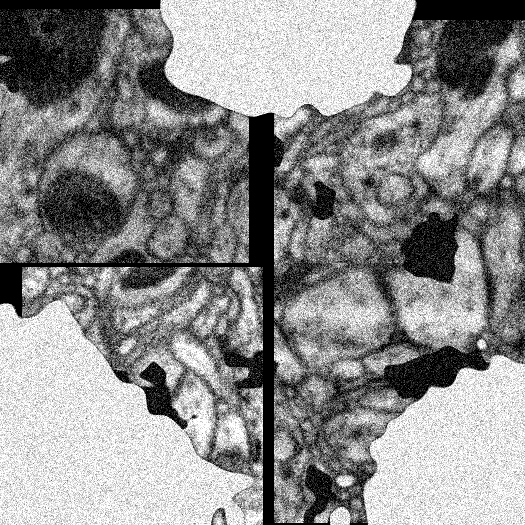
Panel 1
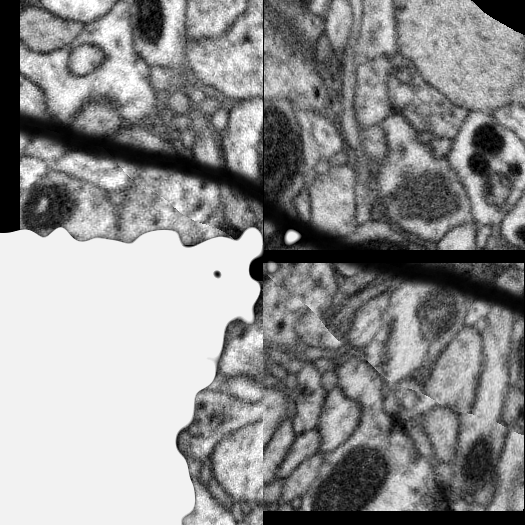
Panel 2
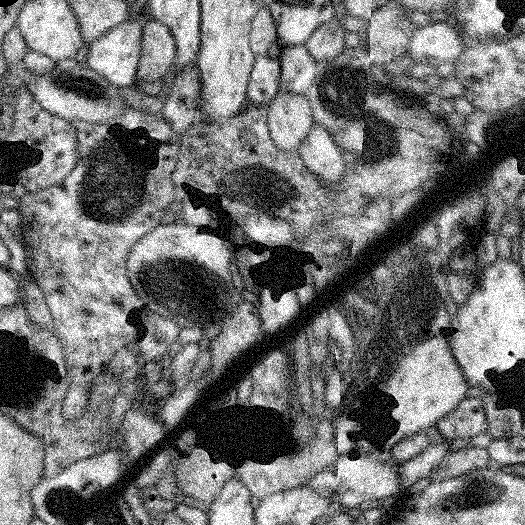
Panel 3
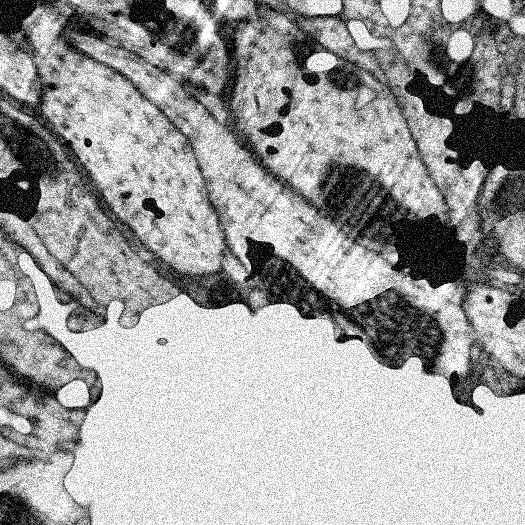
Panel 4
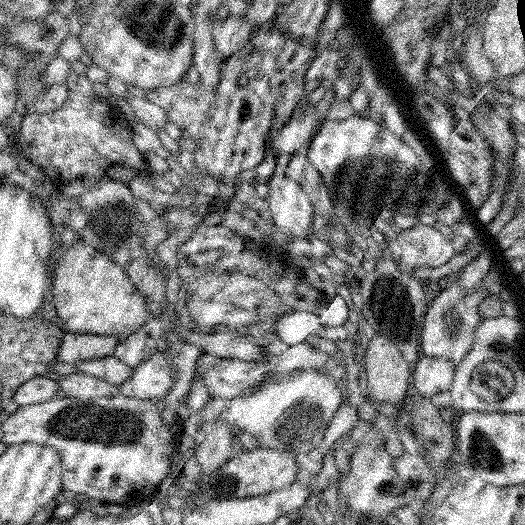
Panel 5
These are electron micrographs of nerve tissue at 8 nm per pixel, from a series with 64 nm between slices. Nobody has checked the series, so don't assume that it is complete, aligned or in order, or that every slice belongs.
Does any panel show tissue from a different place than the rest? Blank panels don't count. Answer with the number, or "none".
4

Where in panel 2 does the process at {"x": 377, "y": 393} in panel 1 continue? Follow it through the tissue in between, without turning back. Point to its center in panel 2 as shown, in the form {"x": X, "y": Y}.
{"x": 297, "y": 484}

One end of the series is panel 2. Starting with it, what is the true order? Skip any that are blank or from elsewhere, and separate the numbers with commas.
2, 5, 3, 1

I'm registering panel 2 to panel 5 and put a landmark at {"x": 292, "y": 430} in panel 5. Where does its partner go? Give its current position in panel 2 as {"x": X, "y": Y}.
{"x": 444, "y": 319}

